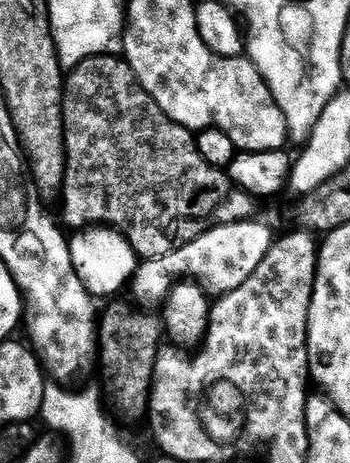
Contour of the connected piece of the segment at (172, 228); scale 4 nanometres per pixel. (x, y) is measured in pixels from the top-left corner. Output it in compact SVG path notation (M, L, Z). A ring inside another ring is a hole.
M115 54L91 55L67 72L64 81L64 149L94 149L94 155L108 155L108 161L96 161L97 192L104 191L102 205L112 211L119 231L136 250L141 260L166 257L182 249L198 236L216 226L246 222L253 218L249 211L210 211L204 205L208 187L208 173L215 166L198 153L196 135L178 125L142 89L127 58L115 59Z

